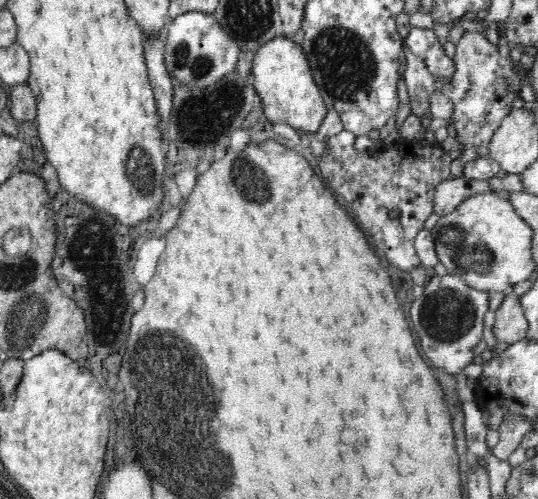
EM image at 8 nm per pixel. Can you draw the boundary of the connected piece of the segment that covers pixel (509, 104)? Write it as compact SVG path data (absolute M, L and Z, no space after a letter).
M464 31L455 47L453 63L456 64L456 71L441 91L453 103L451 119L457 133L454 145L462 145L462 155L453 159L450 171L453 176L460 177L468 161L489 155L493 133L498 129L500 121L516 107L516 99L522 93L522 75L514 71L516 63L512 59L508 59L508 65L500 65L502 55L498 52L498 47L490 43L483 33Z

